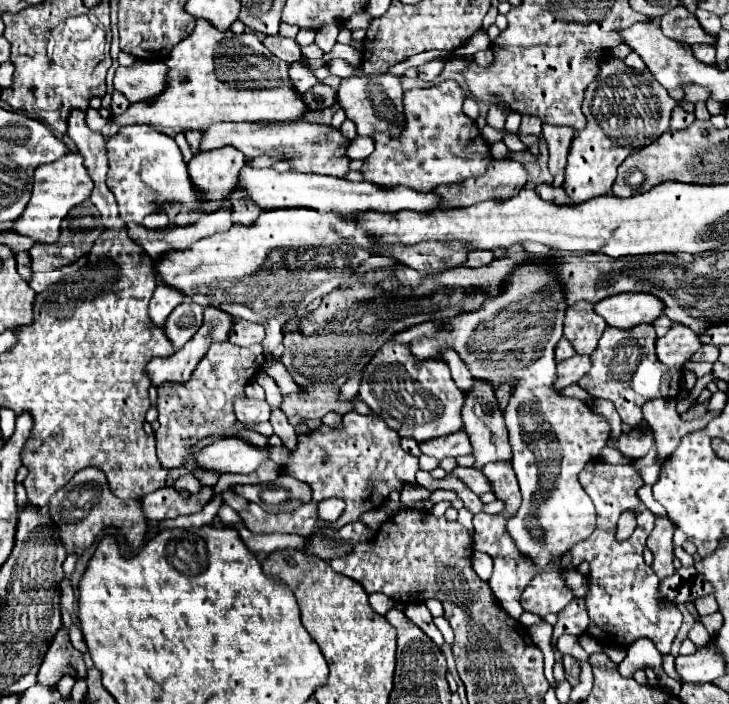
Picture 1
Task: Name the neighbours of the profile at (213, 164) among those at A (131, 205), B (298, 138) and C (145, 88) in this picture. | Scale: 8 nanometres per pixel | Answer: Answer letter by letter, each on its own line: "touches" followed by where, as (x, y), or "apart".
A: touches (193, 181)
B: touches (223, 146)
C: apart

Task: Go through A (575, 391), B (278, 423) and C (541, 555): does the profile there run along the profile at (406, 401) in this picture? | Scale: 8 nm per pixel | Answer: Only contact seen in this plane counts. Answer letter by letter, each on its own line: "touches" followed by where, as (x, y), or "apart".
A: apart
B: apart
C: touches (420, 358)

